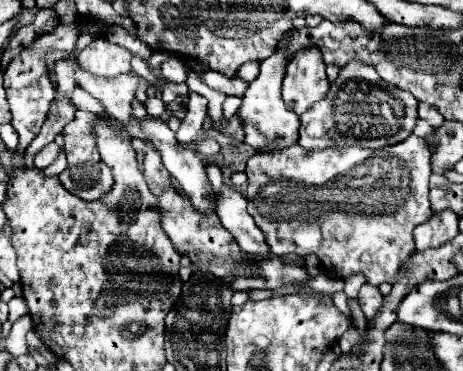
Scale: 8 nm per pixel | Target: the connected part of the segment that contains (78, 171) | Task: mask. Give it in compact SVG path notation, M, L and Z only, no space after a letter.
M76 111L76 117L64 127L62 137L64 137L64 153L68 159L68 167L58 175L60 183L76 197L82 197L84 201L94 201L106 195L112 189L112 171L108 165L102 163L98 147L96 147L96 137L94 137L94 125L96 125L98 115L88 113L88 111Z

